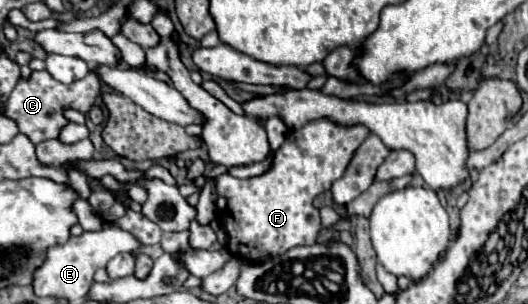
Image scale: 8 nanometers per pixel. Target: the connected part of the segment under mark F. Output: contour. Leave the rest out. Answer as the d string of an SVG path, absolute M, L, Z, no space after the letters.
M327 118L318 119L301 127L299 131L291 131L285 137L285 143L273 155L273 165L267 173L259 177L251 177L251 179L235 179L229 173L219 175L215 179L215 187L217 187L217 197L215 197L217 215L215 217L227 235L229 253L235 259L265 263L297 245L313 245L321 231L319 209L313 205L313 199L321 195L323 191L331 189L333 181L337 181L345 173L345 167L351 161L355 149L367 139L367 135L369 135L369 129L365 125L343 127Z

